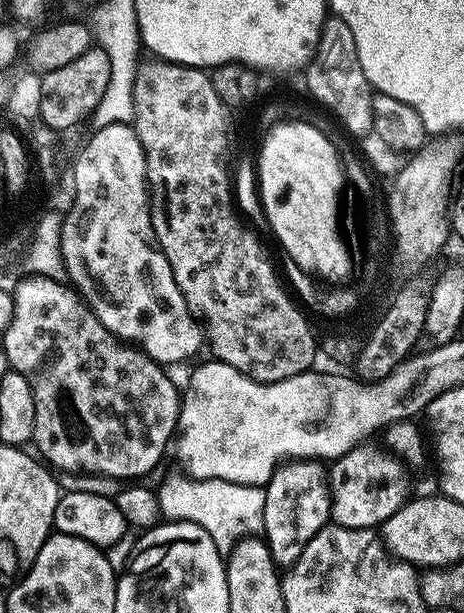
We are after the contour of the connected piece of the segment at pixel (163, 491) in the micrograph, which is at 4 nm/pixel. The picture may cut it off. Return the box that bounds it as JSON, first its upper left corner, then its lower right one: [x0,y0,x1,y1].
[156,474,265,554]

